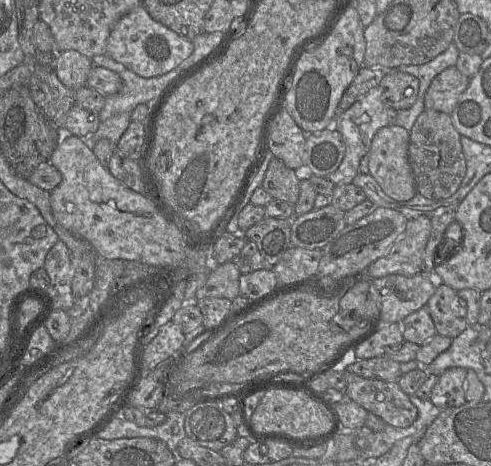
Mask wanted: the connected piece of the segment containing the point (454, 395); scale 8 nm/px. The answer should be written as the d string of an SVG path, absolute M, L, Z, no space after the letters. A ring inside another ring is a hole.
M453 367L438 376L430 400L440 410L459 407L467 402L465 398L467 369Z

